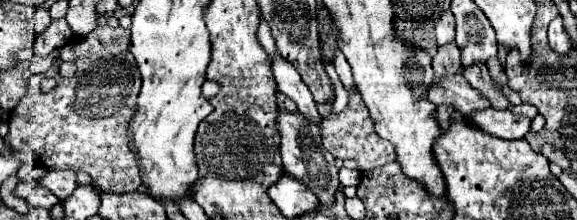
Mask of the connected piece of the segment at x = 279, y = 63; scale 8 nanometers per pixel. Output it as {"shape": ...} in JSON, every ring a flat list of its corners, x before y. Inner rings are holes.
{"shape":[[274,56,272,72,276,78,278,90,296,102,298,112,304,114,304,118,308,118,308,122,320,126,320,114,316,110,316,102,312,100,312,94,310,94,308,86,302,82,296,68,290,66,282,56]]}

